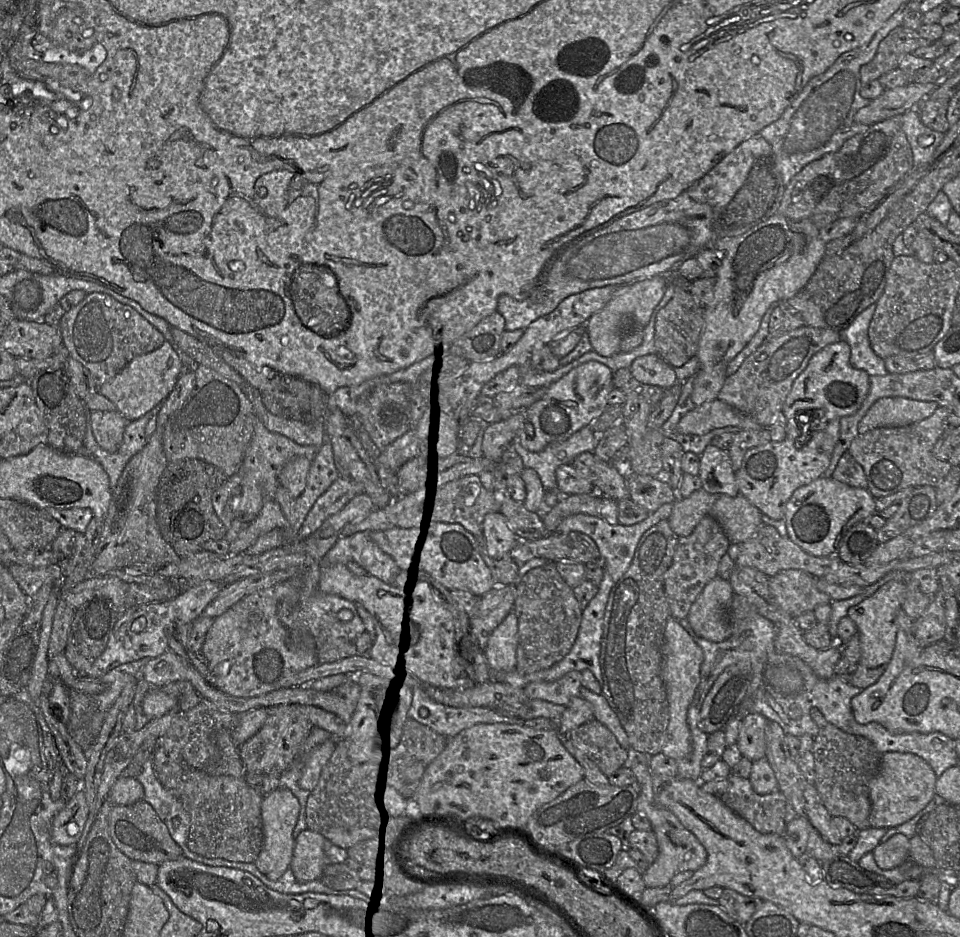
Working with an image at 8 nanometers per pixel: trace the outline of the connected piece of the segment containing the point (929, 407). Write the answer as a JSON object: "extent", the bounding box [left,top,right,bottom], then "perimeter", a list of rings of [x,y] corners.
{"extent":[858,397,938,434],"perimeter":[[[883,397],[872,404],[858,425],[858,433],[864,434],[880,427],[902,427],[930,417],[938,408],[936,402],[919,401],[906,397]]]}

